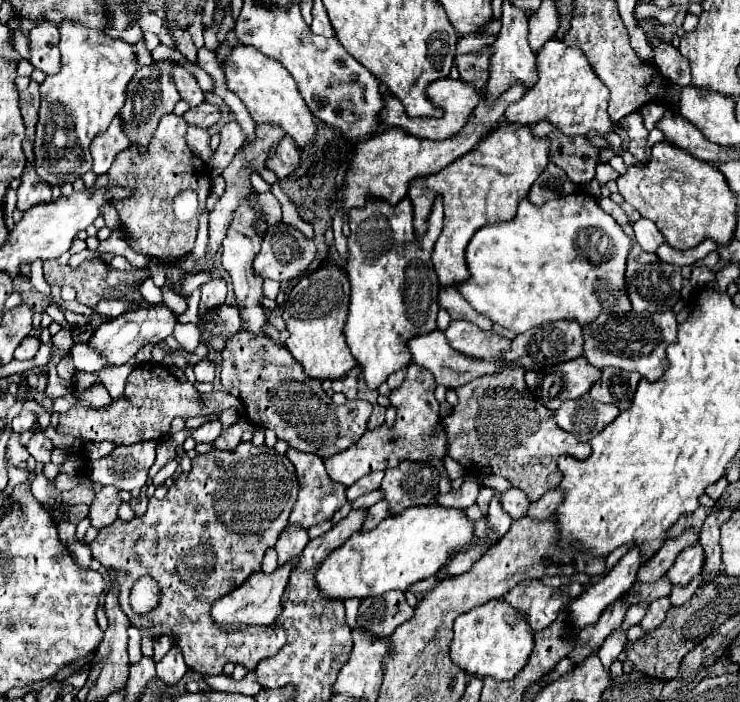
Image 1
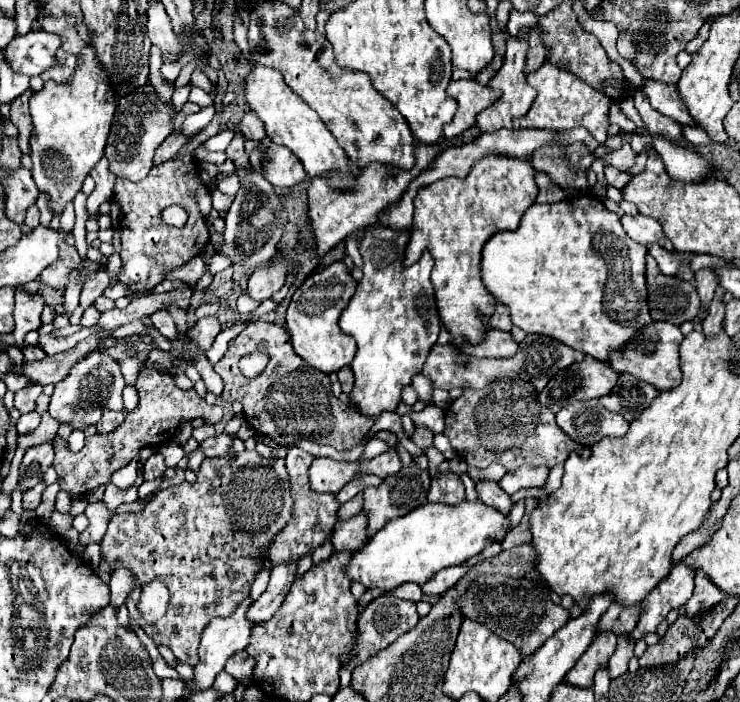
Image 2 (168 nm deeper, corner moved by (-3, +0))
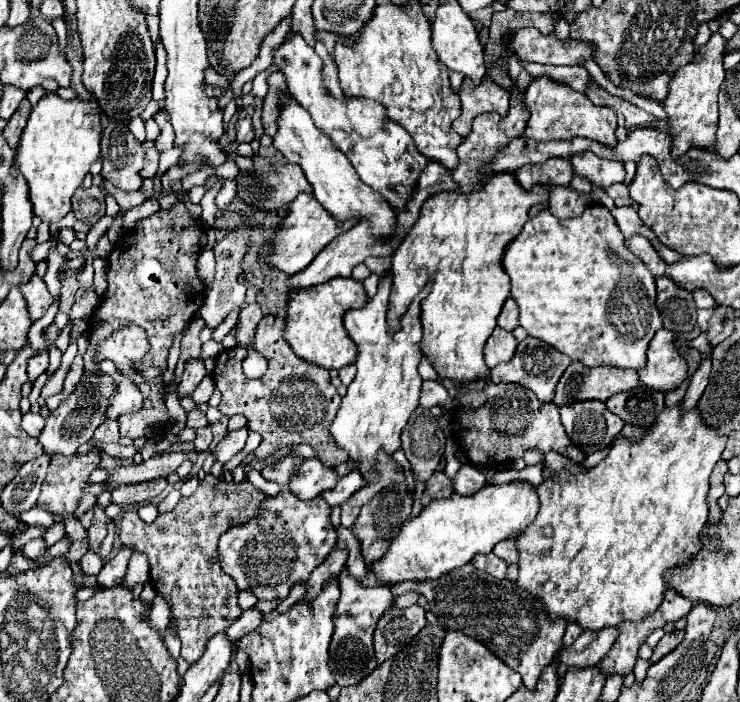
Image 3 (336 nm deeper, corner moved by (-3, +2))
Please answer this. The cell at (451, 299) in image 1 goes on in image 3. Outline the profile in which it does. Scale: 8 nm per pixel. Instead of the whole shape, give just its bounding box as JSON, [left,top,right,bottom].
[497,297,519,331]

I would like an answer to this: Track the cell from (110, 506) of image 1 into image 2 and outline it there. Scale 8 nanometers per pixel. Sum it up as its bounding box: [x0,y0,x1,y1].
[79,501,111,545]

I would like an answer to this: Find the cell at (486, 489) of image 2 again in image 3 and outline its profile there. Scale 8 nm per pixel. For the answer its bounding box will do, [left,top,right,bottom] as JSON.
[451,463,485,495]

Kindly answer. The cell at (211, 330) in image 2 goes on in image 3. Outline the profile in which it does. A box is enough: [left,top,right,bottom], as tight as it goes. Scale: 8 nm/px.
[177,359,207,399]

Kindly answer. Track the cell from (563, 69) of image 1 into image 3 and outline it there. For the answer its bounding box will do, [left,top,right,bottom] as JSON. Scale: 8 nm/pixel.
[523,77,617,147]

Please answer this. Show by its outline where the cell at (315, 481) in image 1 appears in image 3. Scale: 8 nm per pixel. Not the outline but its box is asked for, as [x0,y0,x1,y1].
[219,457,337,601]

